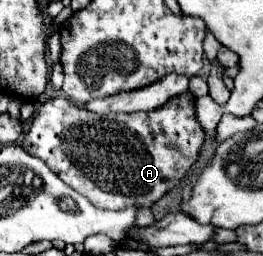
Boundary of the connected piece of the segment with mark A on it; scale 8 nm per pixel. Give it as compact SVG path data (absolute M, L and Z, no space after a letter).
M186 91L184 95L172 97L158 109L136 111L136 113L108 113L98 115L86 107L78 107L64 97L46 101L30 123L28 133L22 139L22 147L42 159L66 185L86 195L104 209L124 209L130 205L152 207L166 191L176 187L188 169L198 159L198 151L204 143L204 129L200 127L194 113L196 97Z

